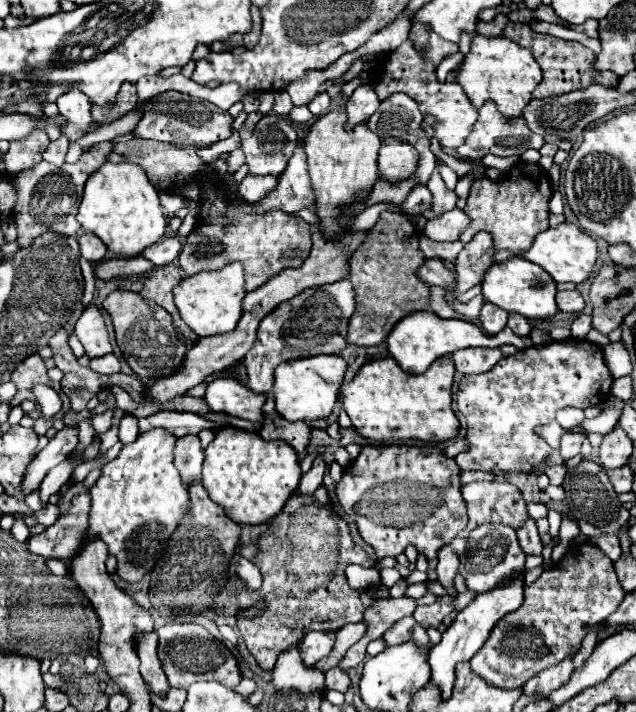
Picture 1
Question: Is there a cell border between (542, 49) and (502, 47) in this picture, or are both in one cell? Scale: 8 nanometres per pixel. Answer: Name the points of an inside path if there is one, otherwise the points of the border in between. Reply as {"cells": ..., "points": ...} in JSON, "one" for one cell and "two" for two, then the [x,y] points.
{"cells":"two","points":[[502,35],[510,38],[519,46],[529,49],[532,52],[533,58],[541,67],[543,79],[532,93],[532,99]]}

